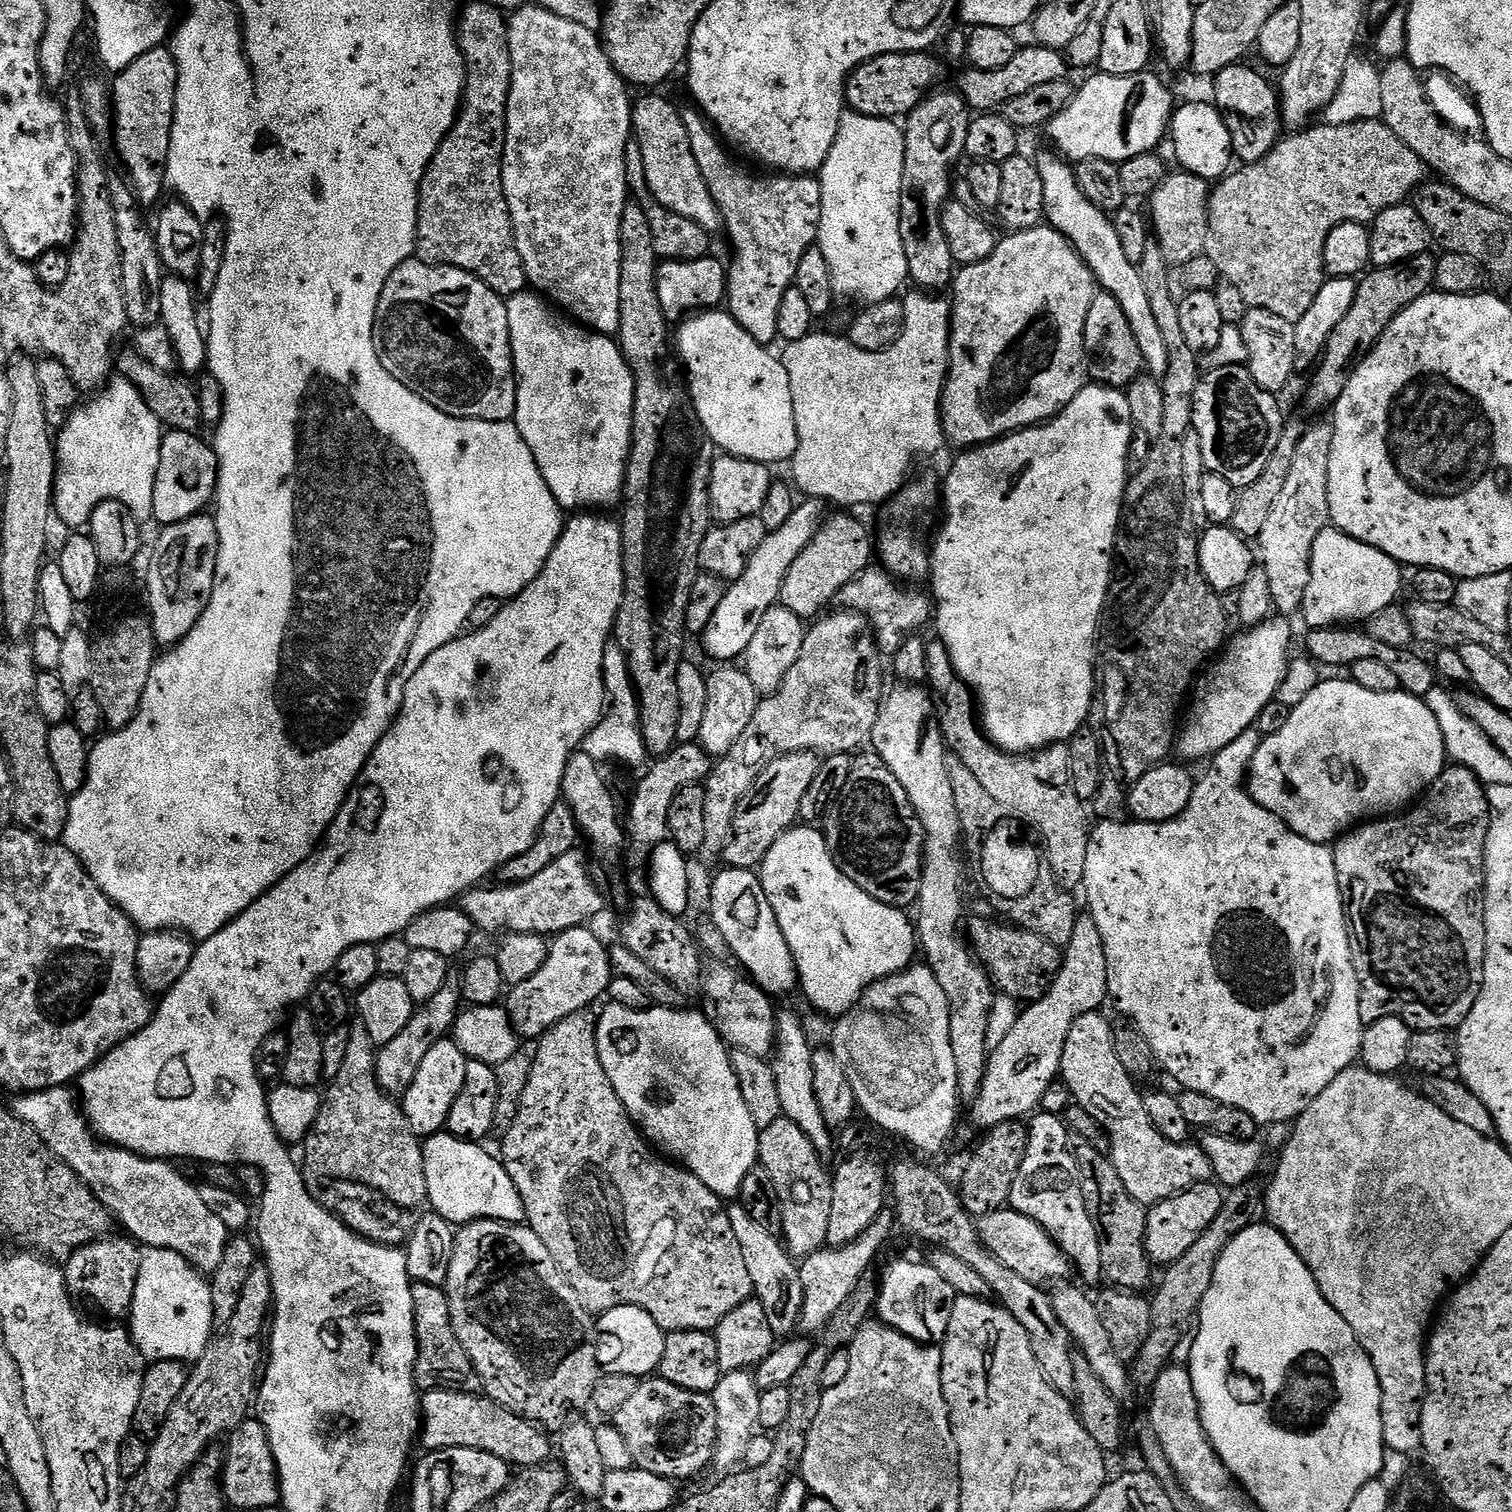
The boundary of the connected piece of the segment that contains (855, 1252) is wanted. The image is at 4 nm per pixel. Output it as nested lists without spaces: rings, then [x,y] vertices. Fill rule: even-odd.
[[[885,1210],[880,1217],[862,1233],[856,1241],[840,1248],[825,1246],[819,1252],[811,1253],[799,1265],[802,1278],[802,1314],[800,1315],[800,1328],[805,1333],[816,1334],[826,1327],[830,1318],[837,1313],[842,1302],[850,1296],[858,1282],[858,1278],[876,1263],[876,1255],[884,1248],[888,1235],[894,1228],[894,1216],[891,1211]]]

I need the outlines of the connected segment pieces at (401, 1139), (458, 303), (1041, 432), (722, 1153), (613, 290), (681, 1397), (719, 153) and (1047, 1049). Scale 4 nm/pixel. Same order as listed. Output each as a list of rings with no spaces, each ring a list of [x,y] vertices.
[[[353,1023],[342,1068],[327,1085],[328,1096],[326,1092],[318,1118],[308,1131],[308,1139],[303,1141],[302,1171],[309,1194],[350,1231],[373,1244],[400,1246],[412,1235],[428,1204],[424,1149],[421,1137],[410,1130],[403,1107],[379,1086],[376,1077],[377,1051],[378,1045],[372,1041],[364,1025]]]
[[[419,258],[402,262],[402,266],[398,266],[394,274],[390,274],[376,307],[376,321],[372,337],[374,338],[374,350],[378,354],[378,362],[382,362],[382,366],[386,366],[390,375],[398,378],[398,382],[402,382],[402,386],[414,390],[414,394],[418,394],[423,400],[430,402],[430,406],[442,410],[447,416],[456,416],[459,420],[511,421],[515,414],[516,404],[516,370],[515,362],[512,360],[510,323],[507,318],[505,301],[505,297],[490,290],[486,282],[482,282],[477,276],[461,268],[437,266]]]
[[[1086,386],[1051,420],[1034,428],[1023,428],[1021,432],[1011,432],[1009,436],[1002,436],[991,444],[961,451],[960,457],[953,462],[948,477],[942,480],[945,524],[936,545],[933,543],[930,548],[930,564],[934,569],[930,581],[936,588],[944,584],[946,591],[956,595],[956,612],[935,613],[934,621],[936,620],[936,628],[940,631],[938,640],[948,648],[957,674],[974,693],[978,701],[978,712],[982,717],[982,728],[988,740],[1003,752],[1034,753],[1037,749],[1048,748],[1052,744],[1068,742],[1081,731],[1079,728],[1083,726],[1092,704],[1094,708],[1094,689],[1098,684],[1094,675],[1094,657],[1098,652],[1098,629],[1102,624],[1108,589],[1114,579],[1116,537],[1122,528],[1124,489],[1130,479],[1128,447],[1132,444],[1132,434],[1134,435],[1134,427],[1130,402],[1125,393],[1119,388]]]
[[[611,1002],[605,1003],[605,1005],[596,1020],[598,1058],[602,1062],[602,1070],[606,1070],[606,1078],[610,1078],[610,1086],[614,1086],[614,1094],[618,1094],[618,1098],[622,1102],[622,1106],[626,1106],[630,1118],[635,1122],[637,1128],[642,1130],[643,1135],[665,1157],[671,1158],[677,1165],[683,1166],[694,1173],[713,1194],[721,1198],[739,1197],[740,1187],[746,1178],[746,1174],[750,1174],[750,1170],[757,1167],[758,1164],[761,1129],[756,1128],[754,1119],[750,1116],[750,1110],[747,1109],[746,1101],[742,1096],[742,1090],[739,1089],[734,1066],[731,1064],[729,1045],[725,1044],[720,1037],[720,1031],[716,1029],[716,1025],[707,1019],[703,1011],[690,1012],[691,1010],[687,1007],[662,1008],[649,1006],[642,1012],[635,1012],[634,1010],[626,1010],[626,1006],[618,1006]]]
[[[519,7],[511,13],[508,25],[508,49],[512,59],[512,85],[508,95],[508,109],[506,110],[506,134],[504,135],[504,157],[502,158],[502,190],[506,198],[506,206],[510,210],[512,219],[512,233],[518,246],[518,254],[524,263],[524,269],[528,275],[528,283],[537,293],[543,294],[553,305],[559,306],[569,317],[575,318],[581,325],[587,326],[591,331],[600,333],[603,336],[615,337],[620,330],[620,227],[622,226],[622,214],[625,206],[630,202],[630,191],[626,178],[626,148],[628,141],[633,139],[632,130],[632,105],[633,97],[628,97],[629,85],[614,70],[614,66],[608,60],[608,54],[604,50],[601,37],[595,31],[580,26],[578,22],[567,21],[560,18],[550,10],[536,7]]]
[[[659,1378],[645,1379],[614,1417],[631,1463],[673,1482],[688,1480],[713,1463],[715,1404],[711,1395],[691,1392]]]
[[[685,107],[681,116],[698,170],[719,208],[724,232],[734,248],[732,264],[730,260],[728,266],[727,309],[755,341],[770,346],[779,337],[782,298],[795,281],[802,256],[818,239],[821,222],[819,179],[808,174],[750,176],[736,166],[724,150],[723,141],[699,109]]]
[[[1077,915],[1070,940],[1062,948],[1061,968],[1052,984],[1040,1000],[1031,1001],[1019,1013],[1014,1028],[987,1057],[980,1091],[970,1104],[972,1120],[980,1130],[1035,1113],[1041,1107],[1039,1104],[1044,1095],[1051,1090],[1052,1083],[1057,1083],[1070,1026],[1088,1012],[1100,1012],[1104,999],[1110,996],[1110,977],[1102,938],[1092,915]]]

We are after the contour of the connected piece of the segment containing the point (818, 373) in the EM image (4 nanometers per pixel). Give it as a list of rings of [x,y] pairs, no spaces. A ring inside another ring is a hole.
[[[914,290],[914,293],[903,297],[903,330],[899,338],[882,351],[862,350],[847,337],[814,332],[796,338],[800,340],[793,339],[793,344],[785,350],[782,363],[790,378],[798,434],[798,446],[790,467],[805,497],[821,502],[833,500],[836,504],[891,501],[909,479],[912,463],[944,446],[940,400],[948,374],[951,307],[945,299],[942,301],[930,296],[933,295]]]

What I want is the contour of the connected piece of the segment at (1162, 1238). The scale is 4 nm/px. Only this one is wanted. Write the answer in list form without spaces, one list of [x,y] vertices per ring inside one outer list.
[[[1213,1181],[1198,1183],[1178,1195],[1154,1204],[1147,1211],[1147,1228],[1144,1245],[1155,1265],[1169,1266],[1179,1260],[1194,1245],[1202,1232],[1214,1222],[1224,1202],[1223,1189]]]

